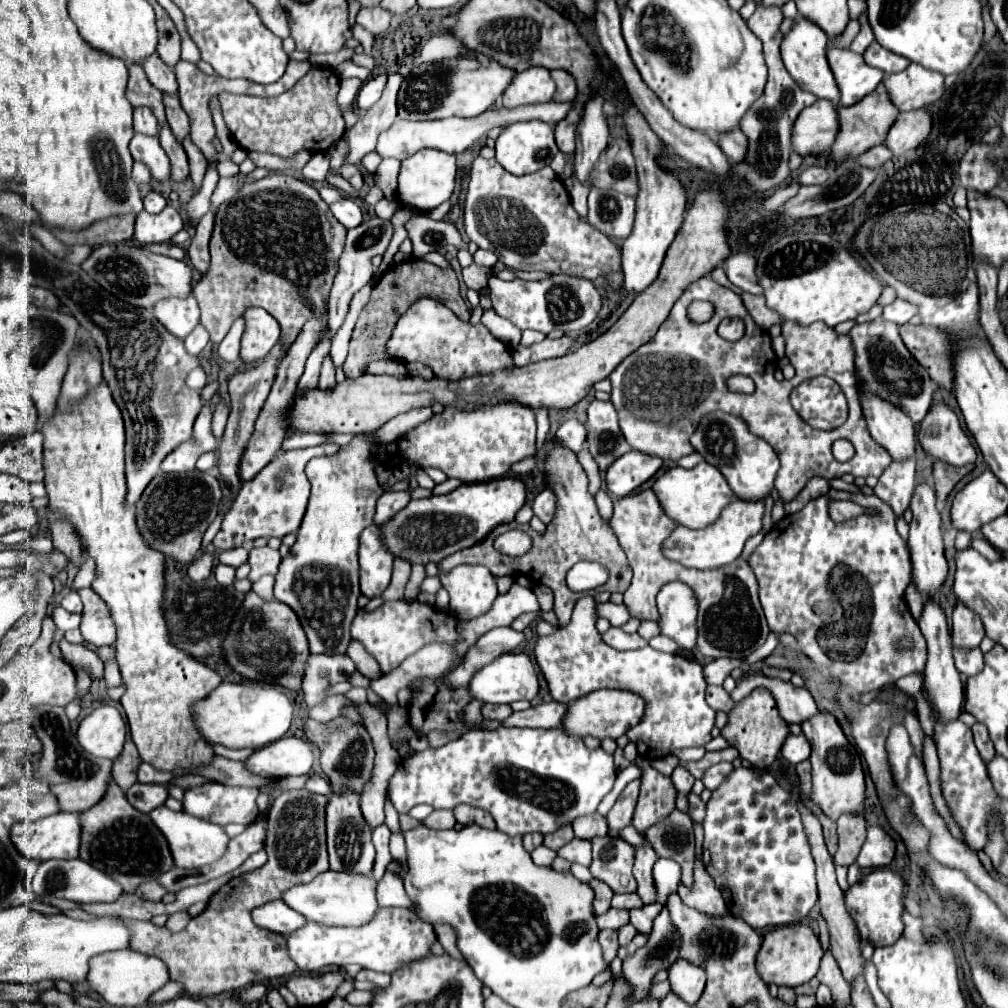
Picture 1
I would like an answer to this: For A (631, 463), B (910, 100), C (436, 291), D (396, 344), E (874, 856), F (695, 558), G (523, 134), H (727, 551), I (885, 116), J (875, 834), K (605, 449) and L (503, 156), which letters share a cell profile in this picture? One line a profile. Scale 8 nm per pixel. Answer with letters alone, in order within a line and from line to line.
A
B
C
D
E J
F H
G L
I
K

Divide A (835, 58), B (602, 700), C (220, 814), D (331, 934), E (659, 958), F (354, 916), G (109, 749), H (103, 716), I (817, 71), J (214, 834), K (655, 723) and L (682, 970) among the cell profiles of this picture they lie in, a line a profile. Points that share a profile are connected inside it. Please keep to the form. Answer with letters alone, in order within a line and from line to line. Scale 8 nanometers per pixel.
A
B
C
D
E
F
G H
I
J
K
L

